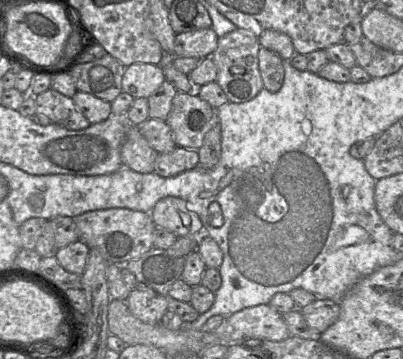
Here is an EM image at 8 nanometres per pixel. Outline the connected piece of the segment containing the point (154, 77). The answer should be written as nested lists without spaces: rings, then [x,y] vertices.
[[[133,63],[125,67],[122,77],[122,91],[134,99],[148,98],[166,80],[159,64]]]

